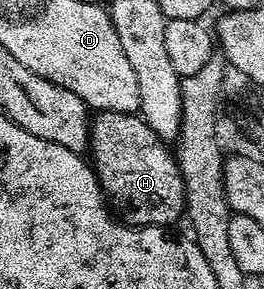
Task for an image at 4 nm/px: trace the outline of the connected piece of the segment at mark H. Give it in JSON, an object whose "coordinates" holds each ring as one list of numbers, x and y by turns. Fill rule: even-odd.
{"coordinates":[[109,110,96,113,91,118,89,146,99,146,99,154,111,154,111,166,115,166,115,174,119,174,119,182,123,182,123,186,115,186,115,182,111,182,111,190,106,197,124,202,135,213,134,225,171,228,179,217,184,217,186,184,176,155,142,117]]}

